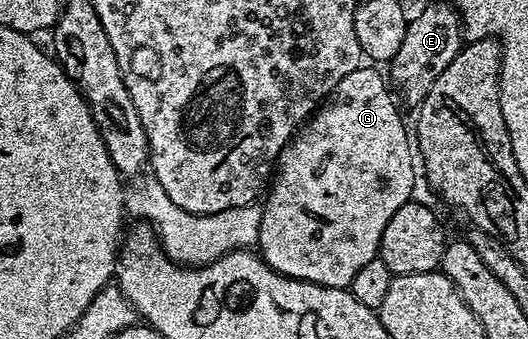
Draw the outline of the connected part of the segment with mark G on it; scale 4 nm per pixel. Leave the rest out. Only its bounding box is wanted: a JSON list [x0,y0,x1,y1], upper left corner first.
[257,64,419,290]

